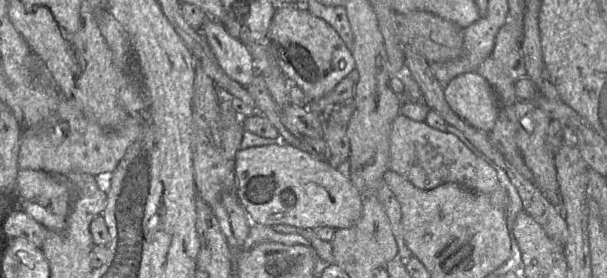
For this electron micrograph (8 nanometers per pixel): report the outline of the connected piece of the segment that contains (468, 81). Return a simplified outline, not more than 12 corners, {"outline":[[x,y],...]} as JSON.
{"outline":[[478,72],[444,85],[450,108],[490,132],[499,102]]}

